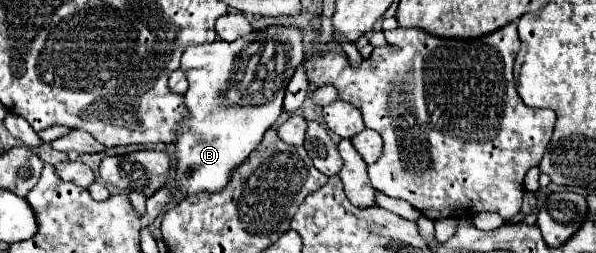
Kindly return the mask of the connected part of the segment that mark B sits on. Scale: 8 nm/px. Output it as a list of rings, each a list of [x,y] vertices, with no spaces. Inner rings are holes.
[[[268,26],[260,32],[252,32],[234,42],[212,42],[204,46],[190,46],[180,68],[186,72],[190,82],[188,92],[184,94],[190,118],[180,124],[178,134],[178,164],[176,164],[176,192],[186,198],[198,192],[216,192],[228,184],[234,166],[244,162],[248,154],[260,144],[264,132],[272,128],[282,114],[284,90],[304,60],[304,40],[302,30],[296,26]]]

